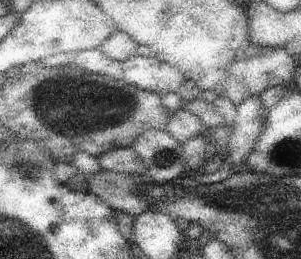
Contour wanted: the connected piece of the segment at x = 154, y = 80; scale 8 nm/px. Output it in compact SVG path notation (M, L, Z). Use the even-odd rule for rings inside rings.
M134 55L123 62L124 78L142 90L156 92L160 96L174 92L179 94L182 83L187 79L181 70L158 58Z

